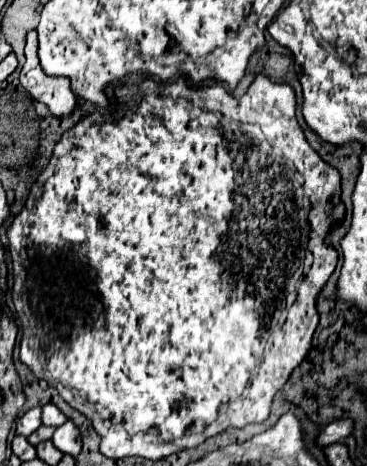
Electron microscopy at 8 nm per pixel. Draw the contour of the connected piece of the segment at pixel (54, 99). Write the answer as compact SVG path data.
M30 31L26 41L26 65L20 73L20 85L32 99L50 107L56 117L72 115L78 109L78 95L72 91L66 77L50 77L38 61L38 33Z

